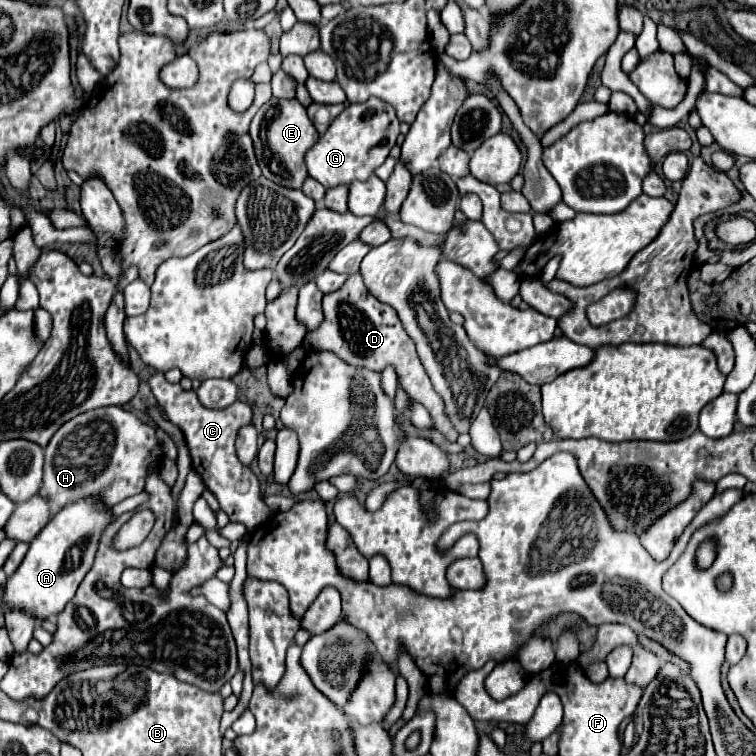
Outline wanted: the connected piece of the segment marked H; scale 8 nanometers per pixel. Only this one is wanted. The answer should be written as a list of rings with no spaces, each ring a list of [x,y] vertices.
[[[121,407],[85,411],[63,423],[45,447],[41,495],[49,499],[53,511],[85,497],[87,493],[107,505],[117,505],[143,491],[147,465],[157,463],[159,455],[155,427],[141,423],[133,413]]]

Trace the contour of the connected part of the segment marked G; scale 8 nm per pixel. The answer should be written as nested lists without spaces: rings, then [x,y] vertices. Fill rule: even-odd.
[[[369,99],[365,103],[347,105],[345,111],[329,125],[327,133],[307,151],[305,165],[309,175],[325,189],[349,185],[353,181],[367,181],[373,171],[389,157],[399,135],[399,119],[389,103]]]

